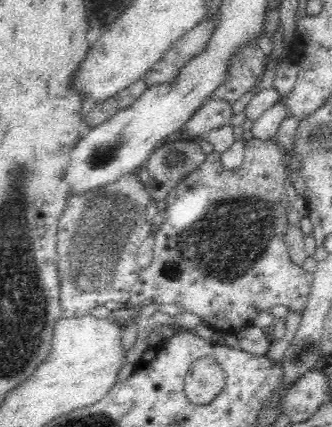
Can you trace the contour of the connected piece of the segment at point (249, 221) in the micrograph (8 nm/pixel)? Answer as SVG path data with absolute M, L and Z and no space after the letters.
M254 137L246 145L244 163L238 172L223 167L220 153L213 151L213 153L207 155L204 163L200 164L189 176L184 177L179 185L176 185L172 192L168 193L165 199L167 205L164 212L164 221L154 236L153 259L150 265L139 273L139 283L135 284L131 289L130 298L126 301L126 306L137 309L148 298L152 298L152 302L156 302L159 305L162 303L175 303L178 306L180 305L185 312L196 313L202 322L208 323L218 333L227 334L236 333L240 329L244 329L244 327L249 327L260 311L267 311L274 305L285 305L290 312L303 310L311 293L313 274L306 272L300 264L292 261L288 245L285 242L285 235L288 231L287 209L283 207L280 197L285 194L283 186L287 174L285 170L286 160L285 152L273 140L260 140Z

